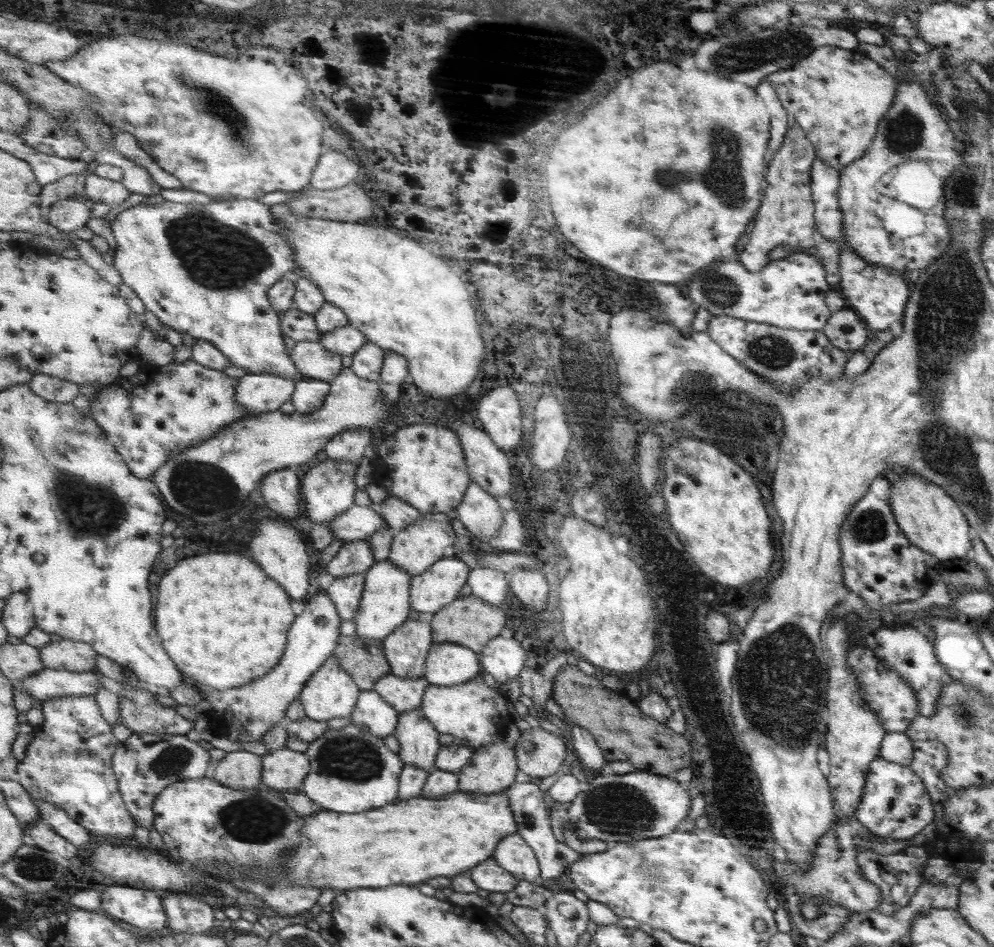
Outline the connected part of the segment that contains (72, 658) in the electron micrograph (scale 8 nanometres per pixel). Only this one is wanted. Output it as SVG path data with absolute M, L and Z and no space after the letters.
M61 640L51 642L41 650L41 662L45 668L51 670L69 670L87 674L97 668L97 652L87 642L75 640Z

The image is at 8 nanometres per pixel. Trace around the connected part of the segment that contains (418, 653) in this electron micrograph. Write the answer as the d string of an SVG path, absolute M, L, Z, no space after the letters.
M409 620L385 640L385 658L395 676L405 680L423 680L433 646L433 626Z

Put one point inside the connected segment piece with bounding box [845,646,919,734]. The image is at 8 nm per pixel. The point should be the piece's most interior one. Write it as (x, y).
(888, 695)

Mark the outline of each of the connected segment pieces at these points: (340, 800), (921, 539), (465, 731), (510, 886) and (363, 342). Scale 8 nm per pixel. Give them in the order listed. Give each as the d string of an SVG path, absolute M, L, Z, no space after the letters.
M345 726L341 730L327 730L319 740L307 750L313 770L301 788L315 806L323 806L339 814L359 814L365 810L381 808L399 798L401 776L405 772L405 762L399 754L393 754L383 738L375 736L371 730L357 726Z
M899 474L899 476L901 480L897 480L891 486L889 504L895 524L899 532L905 536L905 540L915 548L919 548L921 552L933 556L941 564L969 560L973 554L969 538L971 530L963 514L957 510L957 502L949 494L945 494L945 490L927 482L925 478L919 478L915 474Z
M479 676L473 682L461 684L461 686L435 686L429 684L427 692L423 696L423 712L429 718L429 722L441 732L449 734L453 738L463 740L467 748L479 750L485 746L491 746L495 742L501 742L507 728L515 724L515 720L509 716L507 710L509 698L505 698L499 690L489 688L483 678Z
M495 860L483 862L481 866L475 866L471 872L471 878L475 880L475 884L481 890L491 892L501 892L501 894L509 894L519 886L519 880L515 878L515 874L507 872L505 868L501 868L499 864L495 864Z
M347 324L345 328L337 328L337 330L333 330L333 332L327 332L321 342L323 342L323 346L327 346L333 354L355 358L355 354L357 354L363 346L367 346L371 340L369 340L369 336L367 336L363 330L359 330L359 328L353 326L353 324Z

